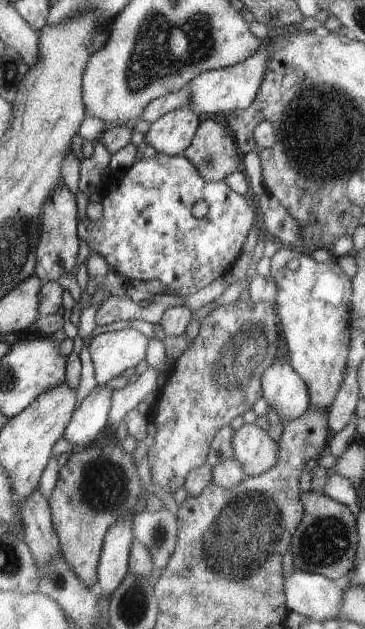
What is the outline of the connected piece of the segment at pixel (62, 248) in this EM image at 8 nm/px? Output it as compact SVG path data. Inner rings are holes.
M63 183L43 207L43 226L41 227L35 269L35 274L39 279L56 281L65 273L75 273L73 267L77 261L77 251L79 251L79 245L84 245L82 241L79 241L77 231L79 216L76 203L75 194L71 193L71 190Z

